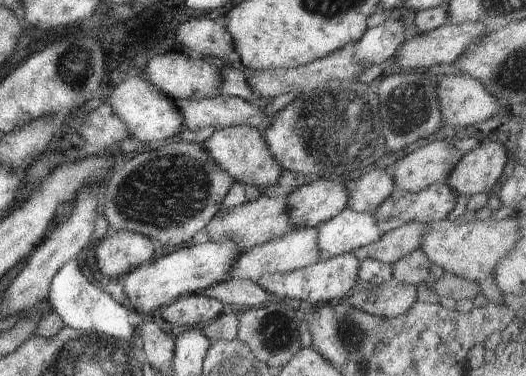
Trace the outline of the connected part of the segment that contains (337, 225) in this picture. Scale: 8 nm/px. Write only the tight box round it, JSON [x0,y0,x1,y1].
[318,208,383,256]

